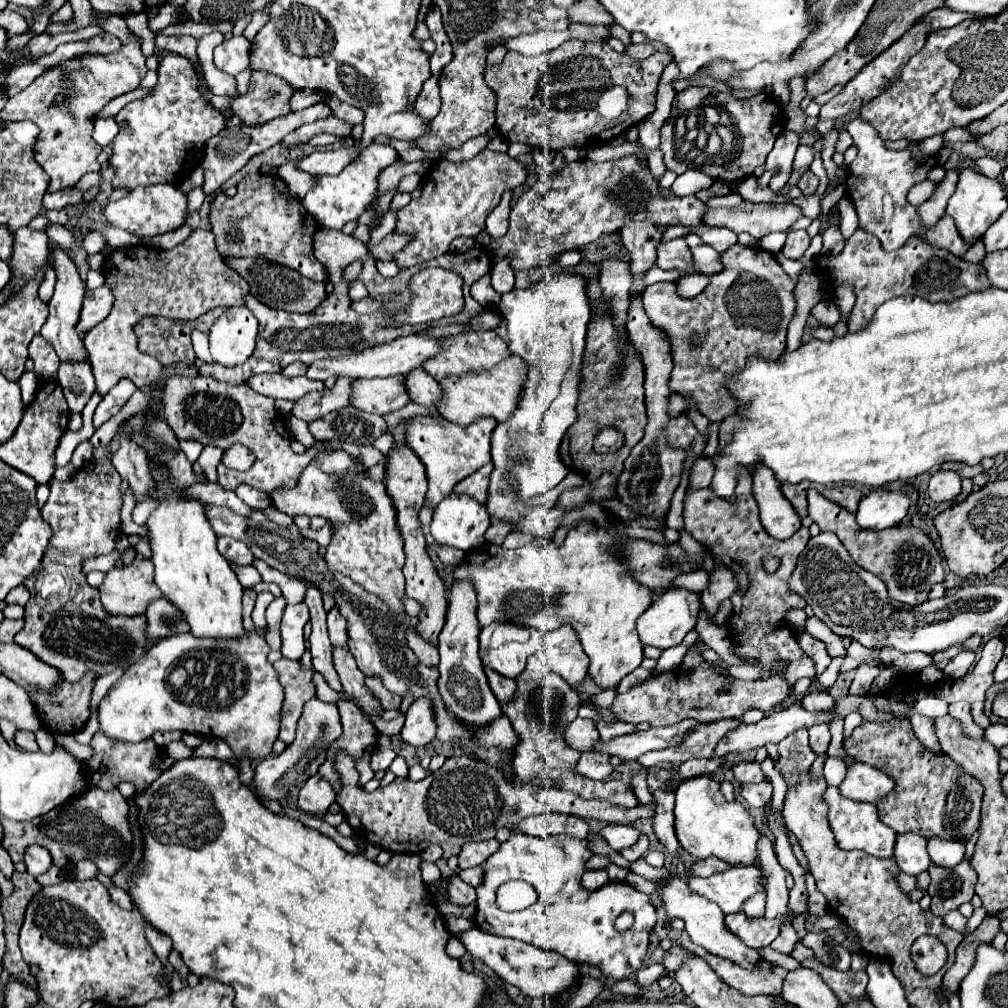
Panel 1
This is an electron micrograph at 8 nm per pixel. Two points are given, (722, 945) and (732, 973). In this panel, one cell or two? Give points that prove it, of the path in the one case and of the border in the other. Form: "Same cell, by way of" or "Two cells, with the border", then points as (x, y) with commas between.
Two cells, with the border (685, 930), (694, 944), (705, 948), (710, 954), (727, 958), (745, 969), (759, 967), (761, 961), (764, 960)

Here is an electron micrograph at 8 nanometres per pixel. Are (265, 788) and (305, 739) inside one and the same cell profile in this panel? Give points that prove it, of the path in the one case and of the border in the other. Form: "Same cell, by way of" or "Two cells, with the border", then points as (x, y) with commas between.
Same cell, by way of (285, 763)

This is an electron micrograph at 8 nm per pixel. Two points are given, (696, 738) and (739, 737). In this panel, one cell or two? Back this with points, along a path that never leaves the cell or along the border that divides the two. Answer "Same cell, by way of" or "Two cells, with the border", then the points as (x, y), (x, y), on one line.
Two cells, with the border (711, 759), (718, 742), (725, 738), (728, 732), (737, 728), (743, 721)

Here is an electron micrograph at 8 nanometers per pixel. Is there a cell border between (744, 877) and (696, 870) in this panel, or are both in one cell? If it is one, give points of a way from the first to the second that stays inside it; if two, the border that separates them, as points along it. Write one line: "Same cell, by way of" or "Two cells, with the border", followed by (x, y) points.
Two cells, with the border (688, 876), (707, 878), (708, 876), (712, 876), (712, 874), (717, 874), (723, 872), (724, 870), (729, 870), (731, 867)

